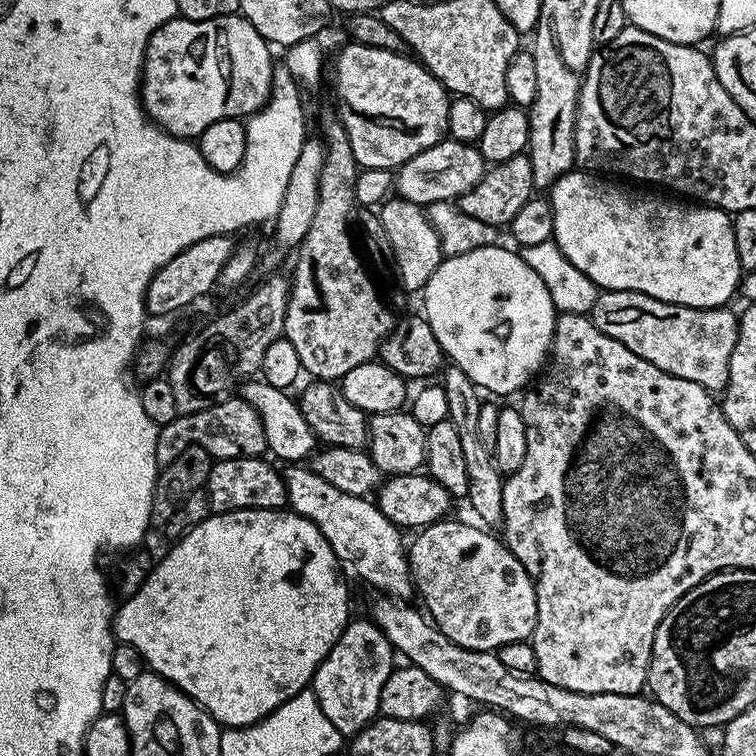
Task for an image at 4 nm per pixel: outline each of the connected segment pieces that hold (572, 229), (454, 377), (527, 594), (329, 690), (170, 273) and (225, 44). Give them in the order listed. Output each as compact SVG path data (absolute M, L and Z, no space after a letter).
M573 170L562 174L551 186L550 199L552 201L552 213L554 214L554 230L552 240L562 250L562 254L586 278L590 278L601 290L610 292L641 292L650 298L658 298L667 304L681 304L687 308L722 308L729 303L732 295L737 295L742 284L742 269L739 262L739 252L736 249L736 231L733 228L733 217L723 212L721 208L705 206L699 202L685 202L680 198L667 200L664 196L651 196L651 191L627 192L625 185L620 182L613 182L600 174L593 174L583 170Z
M447 365L443 371L443 376L444 378L440 380L440 385L445 390L446 401L448 402L448 419L458 430L462 454L465 455L467 474L466 502L469 502L473 512L482 520L480 521L481 523L499 525L504 519L502 514L504 478L492 460L491 449L485 446L482 442L481 434L478 433L478 419L481 418L481 406L483 404L481 393L472 379L456 365Z
M453 518L439 520L429 528L419 529L406 548L408 568L412 571L412 582L418 596L424 599L423 607L433 624L458 646L490 652L503 644L528 640L536 625L536 591L530 574L514 558L504 545L503 539L491 536L483 527L459 524Z
M371 618L349 619L347 626L338 633L330 654L312 675L310 691L318 698L322 714L334 722L341 737L351 738L367 724L377 719L382 698L382 686L392 673L394 649L386 634Z
M231 235L211 236L202 238L202 242L194 242L194 246L186 246L166 266L162 266L154 274L150 286L144 295L144 306L149 317L168 316L179 308L188 308L195 300L200 300L208 291L213 291L218 282L218 274L222 274L222 266L230 258L230 254L236 251L238 244Z
M240 14L235 16L223 16L222 18L210 18L209 20L186 20L183 18L173 18L167 20L162 26L158 26L158 30L154 30L154 34L150 38L150 42L146 46L146 54L144 55L144 71L142 73L142 83L140 85L140 99L144 105L145 112L158 127L163 128L172 136L181 138L199 138L206 130L206 126L210 126L219 120L229 118L247 118L253 112L260 111L265 104L268 103L272 95L272 74L274 71L274 63L272 64L273 49L269 43L264 40L258 30L251 25L251 22L244 19Z

